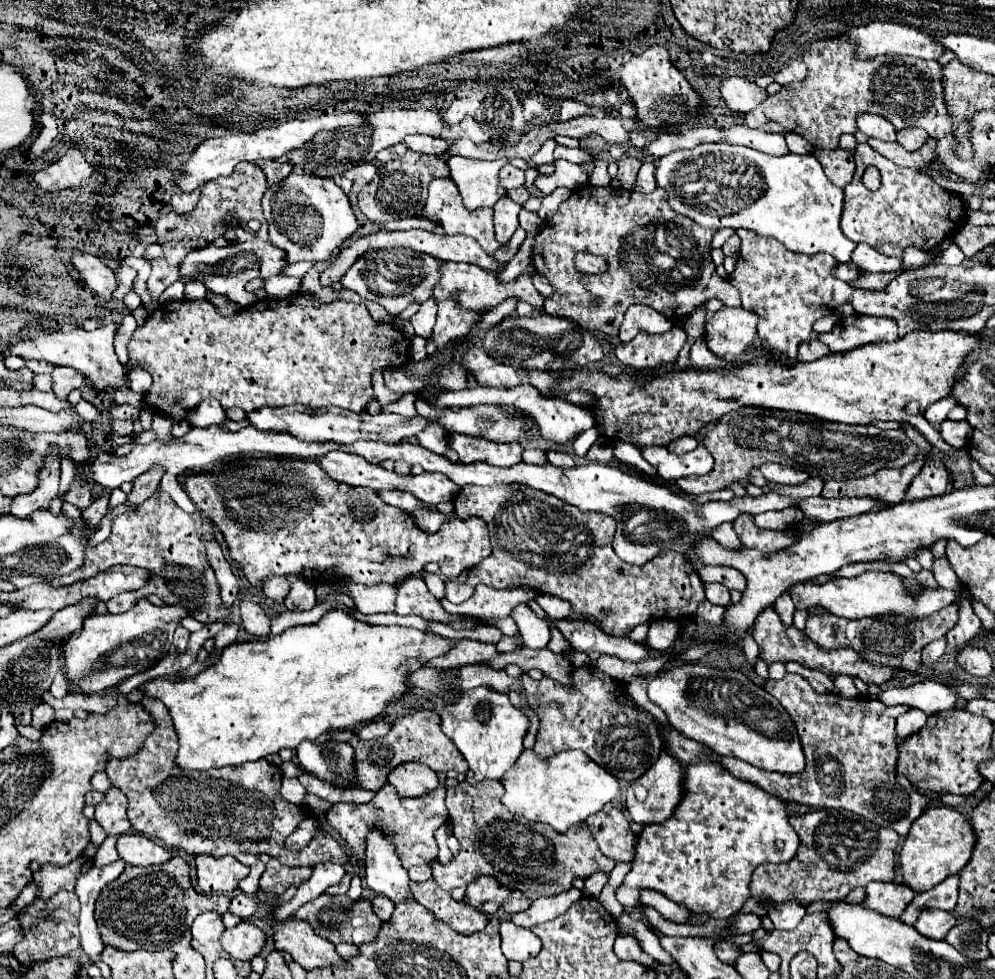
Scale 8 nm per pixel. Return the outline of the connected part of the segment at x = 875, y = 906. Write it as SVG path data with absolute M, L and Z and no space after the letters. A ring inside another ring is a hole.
M870 882L866 886L866 898L862 902L864 908L880 912L884 916L898 918L902 910L910 904L914 898L914 892L900 882Z

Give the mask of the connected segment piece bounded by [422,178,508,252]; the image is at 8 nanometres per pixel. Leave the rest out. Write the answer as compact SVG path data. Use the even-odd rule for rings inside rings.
M434 178L430 182L430 194L428 194L426 206L422 208L422 216L436 216L446 234L472 236L484 248L484 252L498 252L498 250L506 250L508 248L508 244L500 244L496 240L496 236L494 236L492 208L480 208L480 210L474 210L474 212L466 210L460 192L458 192L458 186L456 186L456 182L452 178Z

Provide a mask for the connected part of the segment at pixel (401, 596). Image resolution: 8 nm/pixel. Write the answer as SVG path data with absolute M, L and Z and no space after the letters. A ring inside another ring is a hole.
M410 576L402 586L398 586L398 598L396 598L396 614L416 614L424 618L426 622L442 622L456 630L474 630L478 626L478 620L464 614L448 614L440 600L430 594L424 580L420 576Z

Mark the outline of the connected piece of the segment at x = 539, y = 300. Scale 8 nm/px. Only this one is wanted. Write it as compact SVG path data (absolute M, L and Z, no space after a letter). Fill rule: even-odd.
M442 262L440 274L442 274L442 278L432 290L432 298L436 302L454 298L458 302L458 306L472 310L472 312L482 312L482 310L490 310L490 308L498 306L506 298L518 298L518 300L528 302L536 310L544 310L544 298L536 292L536 288L532 284L532 276L528 276L528 274L522 274L520 278L502 284L502 282L498 282L500 270L482 270L480 266L472 266L472 264L464 264L464 262Z

